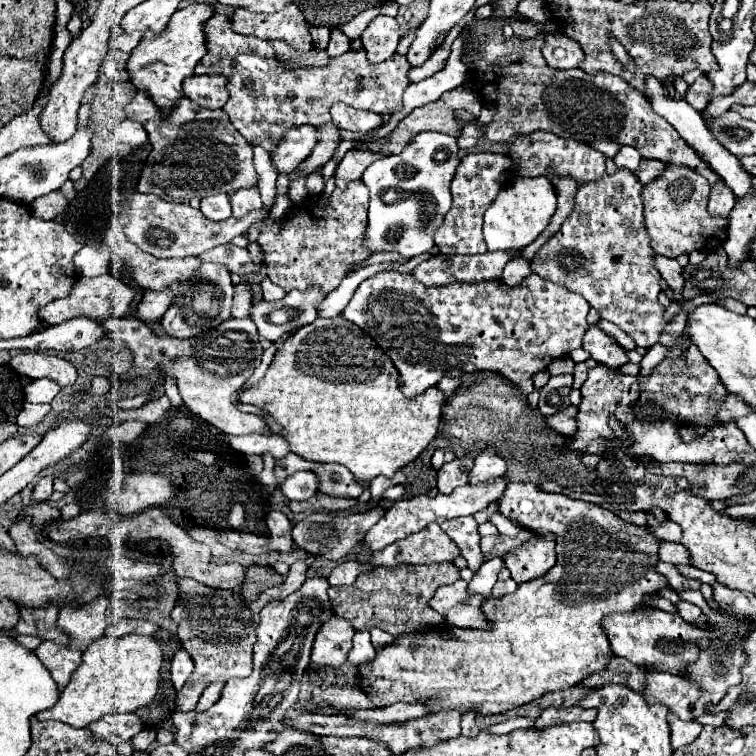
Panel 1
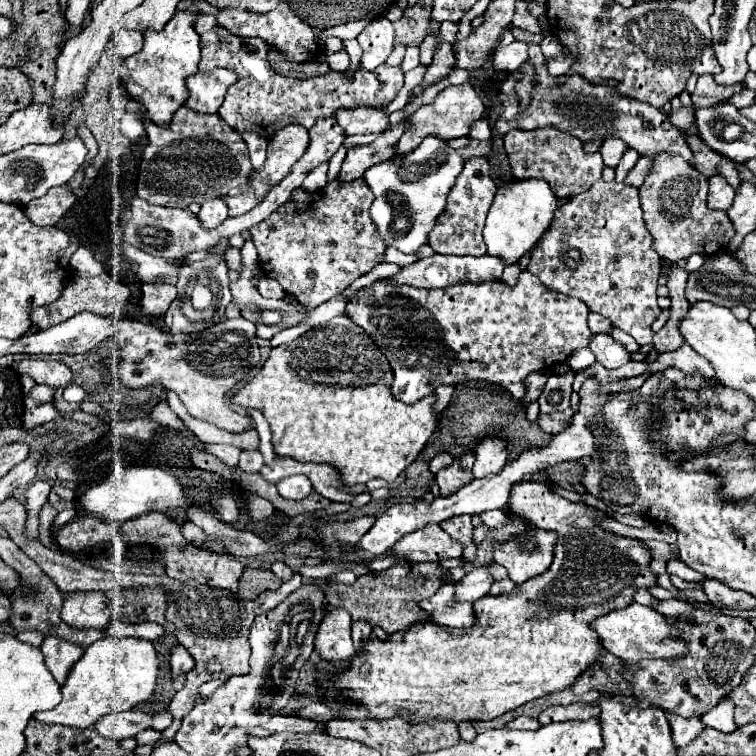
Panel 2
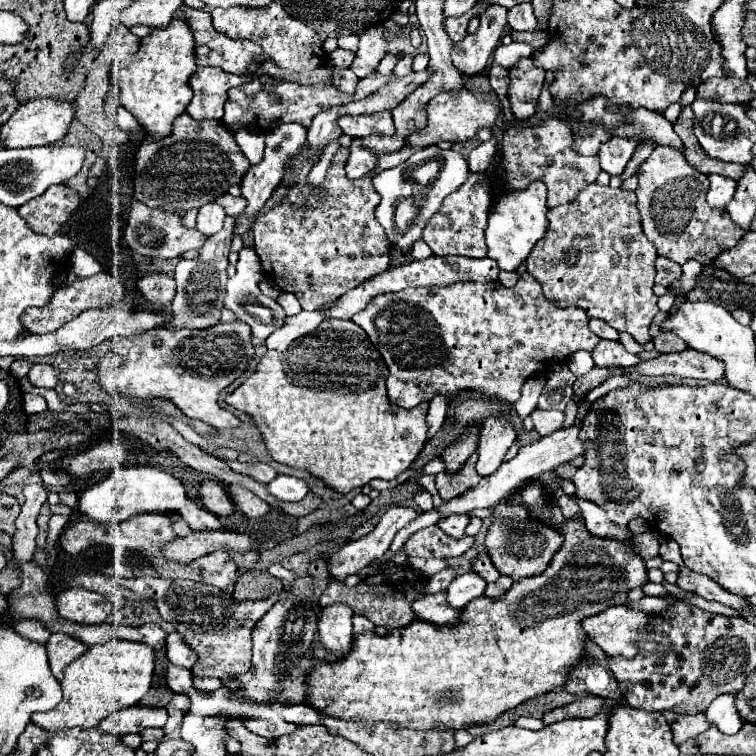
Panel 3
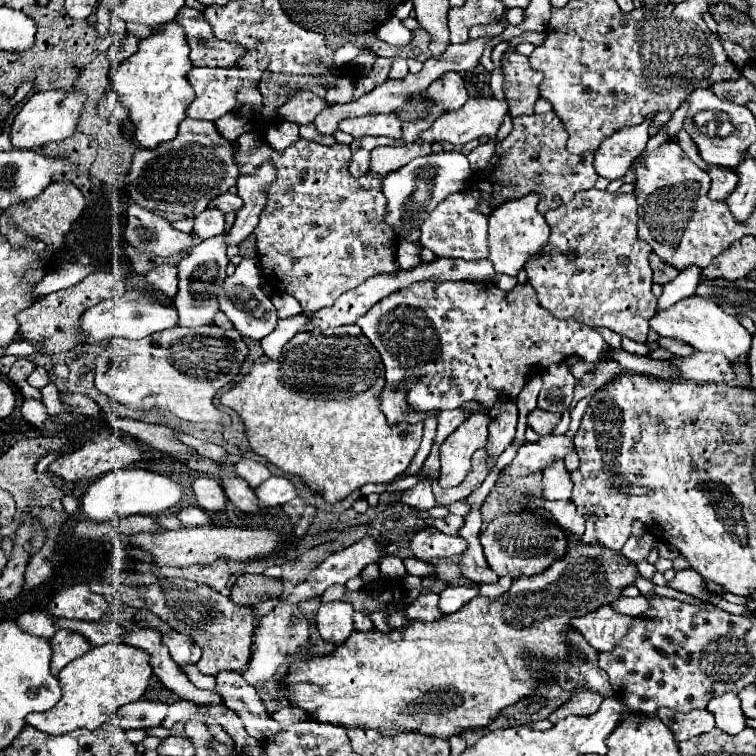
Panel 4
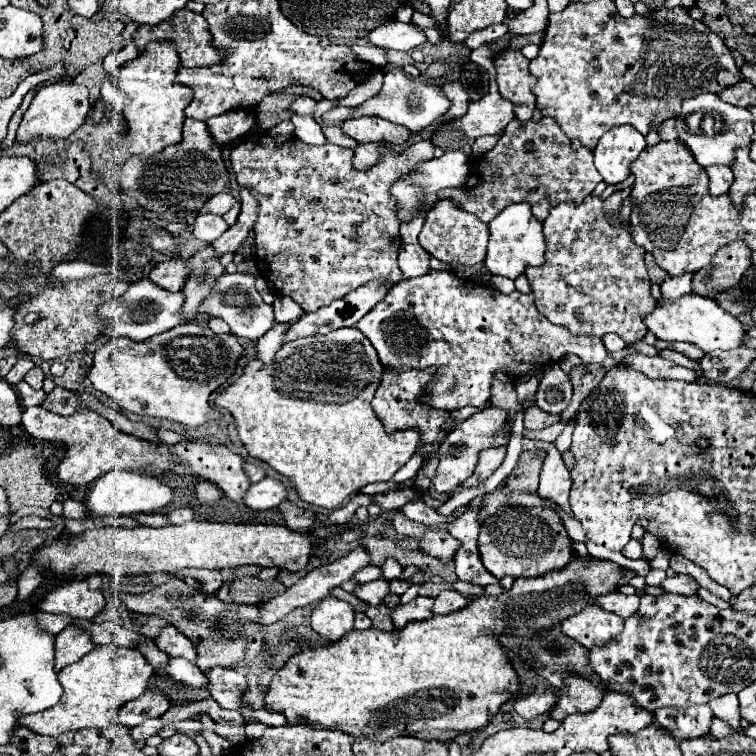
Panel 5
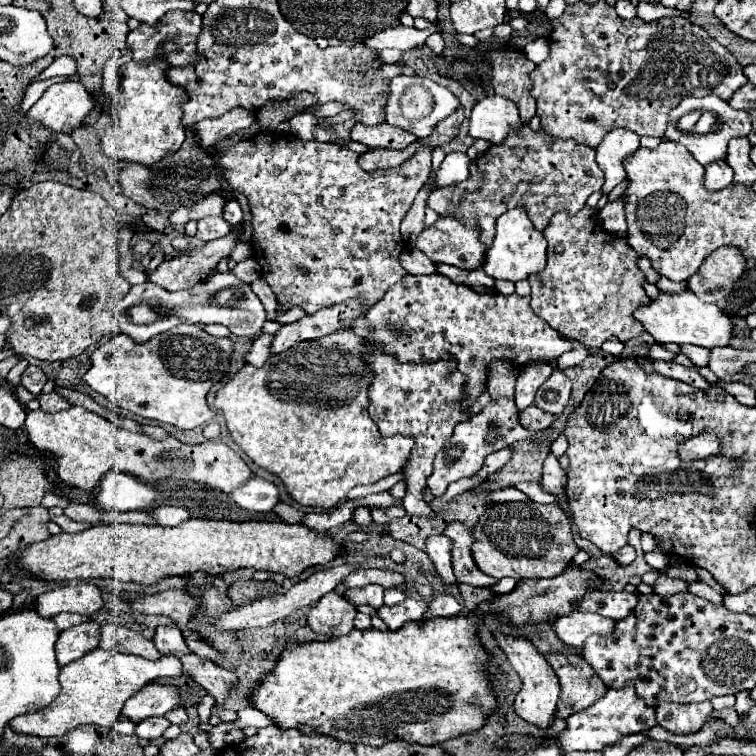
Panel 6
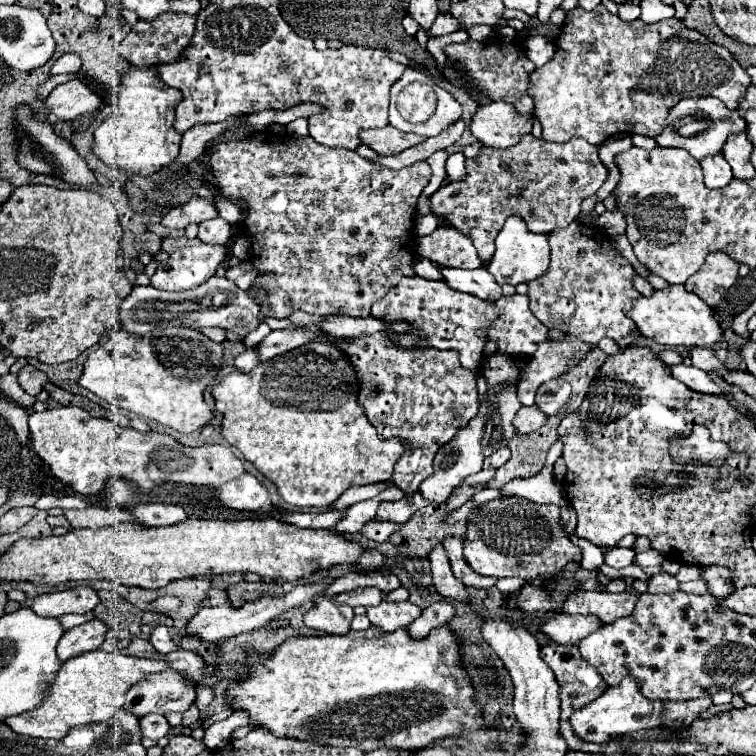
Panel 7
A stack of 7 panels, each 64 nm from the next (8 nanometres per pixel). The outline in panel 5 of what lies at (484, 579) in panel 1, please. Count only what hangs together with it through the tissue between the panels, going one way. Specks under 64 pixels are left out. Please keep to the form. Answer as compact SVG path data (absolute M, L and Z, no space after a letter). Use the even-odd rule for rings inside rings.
M442 590L436 598L434 598L434 614L450 614L456 610L462 610L468 604L468 600L458 594L456 590Z

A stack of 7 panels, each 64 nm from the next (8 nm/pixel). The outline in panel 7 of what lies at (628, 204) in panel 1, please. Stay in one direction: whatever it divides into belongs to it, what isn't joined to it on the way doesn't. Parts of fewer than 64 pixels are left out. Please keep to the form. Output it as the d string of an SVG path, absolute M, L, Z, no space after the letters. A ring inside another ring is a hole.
M578 220L572 222L568 228L558 228L558 230L552 232L548 238L550 238L550 250L552 250L552 262L550 262L550 268L548 268L548 272L546 272L540 280L534 280L532 284L528 284L530 310L534 312L534 316L540 318L542 324L544 324L546 328L550 328L550 330L558 330L558 332L562 332L562 334L572 334L572 336L576 336L576 338L582 338L582 340L594 344L594 346L596 346L602 338L614 338L614 340L618 340L618 338L624 338L624 336L628 336L630 332L634 332L636 326L634 326L632 320L628 318L628 308L632 308L632 300L634 300L634 296L640 294L640 292L636 292L636 288L632 286L632 276L634 276L636 272L634 272L632 264L630 264L618 250L612 248L610 238L600 236L600 234L594 234L594 228L592 228L592 226L584 226L584 224L580 224Z

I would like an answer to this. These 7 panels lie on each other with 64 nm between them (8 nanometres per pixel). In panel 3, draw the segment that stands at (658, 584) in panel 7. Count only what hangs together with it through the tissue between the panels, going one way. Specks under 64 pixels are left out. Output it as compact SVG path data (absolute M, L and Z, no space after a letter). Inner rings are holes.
M686 566L680 568L680 574L678 574L676 584L682 590L686 590L686 592L694 592L694 594L702 596L704 600L716 600L716 602L720 602L724 606L730 606L730 608L746 608L748 606L748 602L742 596L728 594L728 590L720 588L720 584L716 584L708 576L702 576L702 574L692 572Z

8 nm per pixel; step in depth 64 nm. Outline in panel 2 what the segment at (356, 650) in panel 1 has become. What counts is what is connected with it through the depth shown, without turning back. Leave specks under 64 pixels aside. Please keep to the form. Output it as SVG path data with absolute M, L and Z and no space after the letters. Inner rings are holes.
M364 620L354 622L354 626L352 626L352 640L354 640L354 646L356 646L358 652L362 650L364 640L370 636L370 632L372 632L372 626L368 622L364 622Z

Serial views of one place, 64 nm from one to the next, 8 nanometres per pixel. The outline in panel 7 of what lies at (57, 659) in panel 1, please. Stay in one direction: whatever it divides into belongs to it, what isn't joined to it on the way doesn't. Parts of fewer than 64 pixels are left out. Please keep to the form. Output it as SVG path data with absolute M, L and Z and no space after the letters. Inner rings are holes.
M98 618L82 624L82 626L66 630L58 644L58 658L62 662L66 662L68 658L74 658L78 654L98 650L106 638L106 632L108 632L108 626Z

